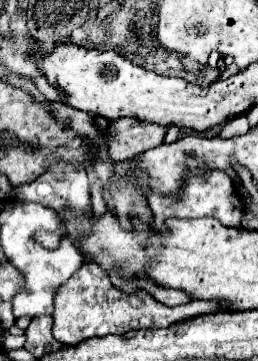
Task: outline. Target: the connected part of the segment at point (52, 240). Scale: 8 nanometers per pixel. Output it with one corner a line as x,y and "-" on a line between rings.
62,222
56,232
36,232
34,240
36,240
40,246
44,246
44,248
58,248
58,246
60,246
60,240
62,240
64,236
70,236
70,238
72,238
72,234
66,230
66,226
64,226
64,222

